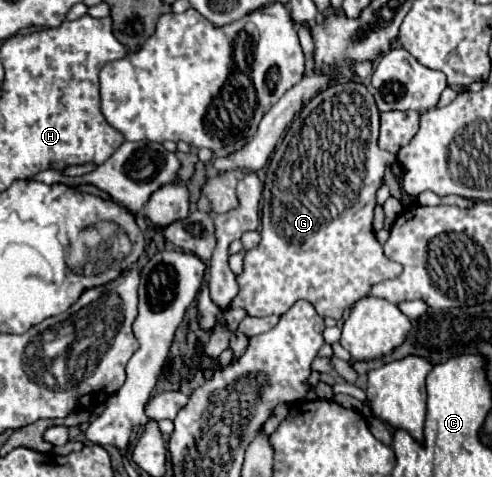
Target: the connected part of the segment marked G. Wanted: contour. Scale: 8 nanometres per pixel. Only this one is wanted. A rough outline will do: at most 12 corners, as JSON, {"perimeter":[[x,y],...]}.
{"perimeter":[[363,84],[319,92],[273,156],[231,308],[339,320],[397,278],[373,232],[395,156]]}

